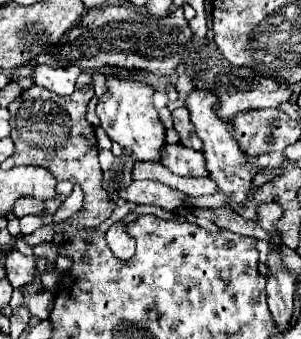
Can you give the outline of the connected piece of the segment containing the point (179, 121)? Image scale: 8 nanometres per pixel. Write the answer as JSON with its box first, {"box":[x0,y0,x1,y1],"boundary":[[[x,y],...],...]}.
{"box":[172,106,194,144],"boundary":[[[186,106],[176,108],[172,112],[172,116],[174,116],[174,128],[180,136],[180,144],[184,144],[184,140],[194,134],[194,128],[192,128],[192,122],[190,122],[190,116],[188,116],[188,108]]]}

